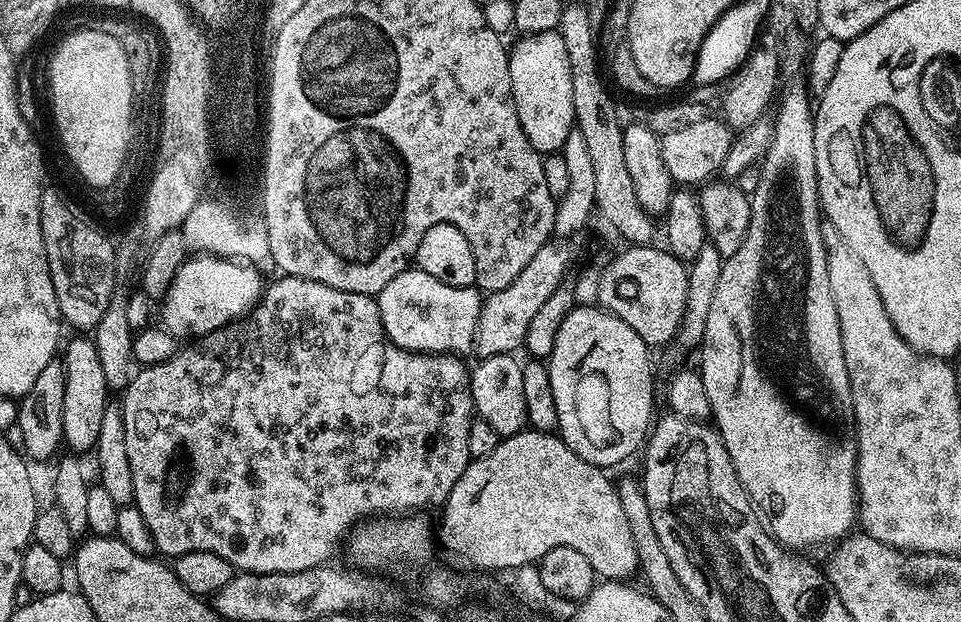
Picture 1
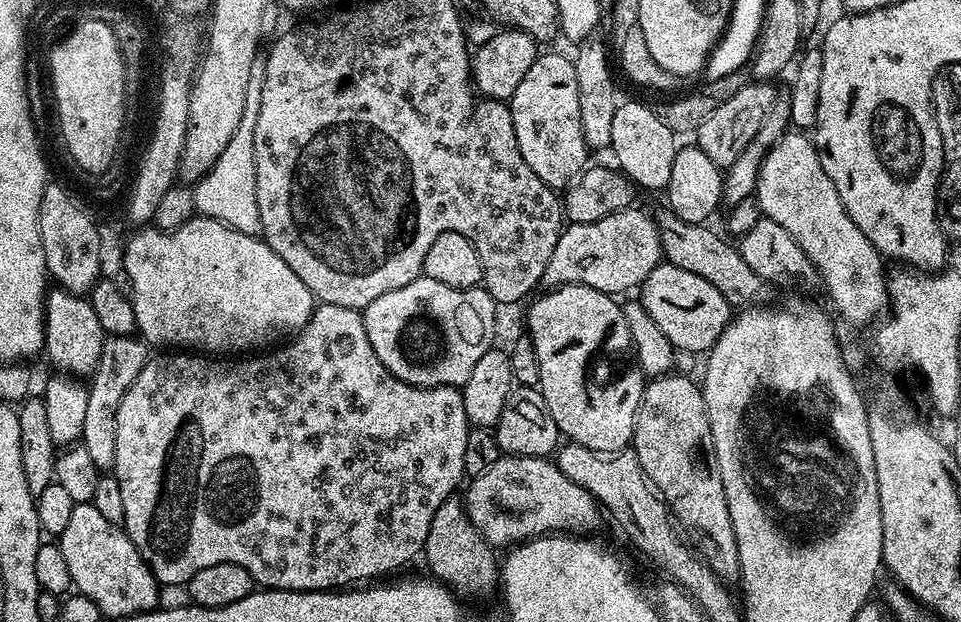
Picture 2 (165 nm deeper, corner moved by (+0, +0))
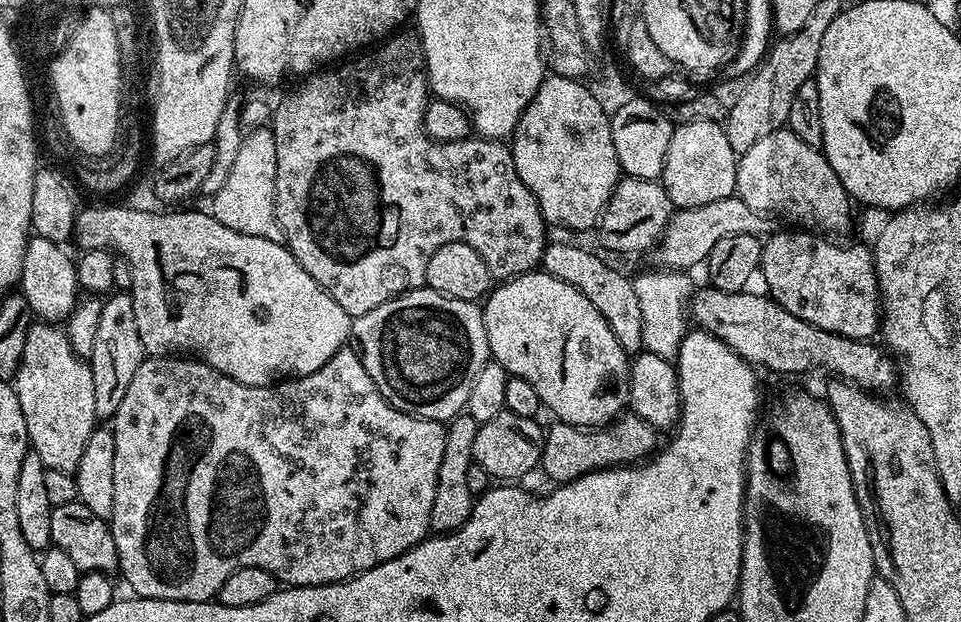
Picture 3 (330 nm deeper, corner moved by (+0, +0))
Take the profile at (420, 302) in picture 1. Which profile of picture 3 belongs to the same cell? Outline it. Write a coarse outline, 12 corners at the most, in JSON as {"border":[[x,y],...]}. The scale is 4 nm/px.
{"border":[[427,286],[355,317],[382,398],[447,422],[490,359],[481,305]]}

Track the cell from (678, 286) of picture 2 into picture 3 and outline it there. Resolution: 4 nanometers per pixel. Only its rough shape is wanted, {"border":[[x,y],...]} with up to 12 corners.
{"border":[[697,287],[690,316],[753,366],[897,387],[883,347],[771,296]]}

